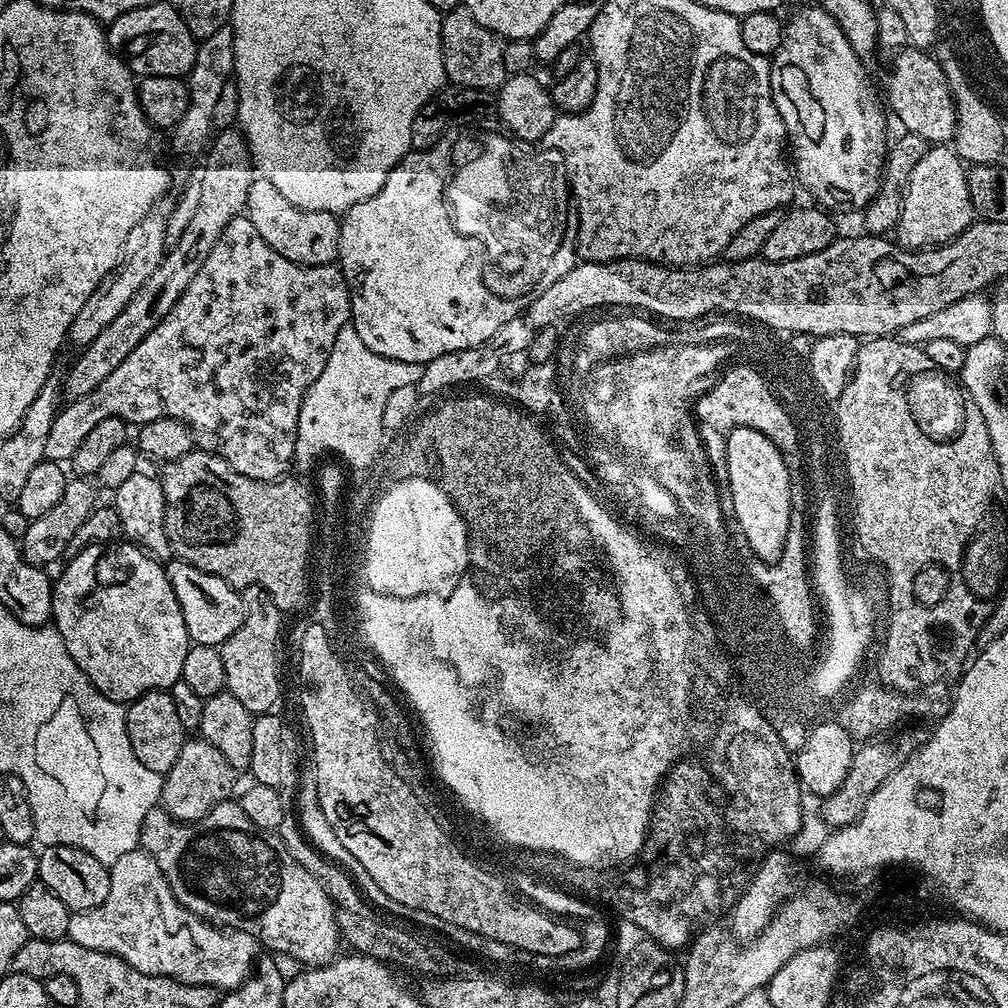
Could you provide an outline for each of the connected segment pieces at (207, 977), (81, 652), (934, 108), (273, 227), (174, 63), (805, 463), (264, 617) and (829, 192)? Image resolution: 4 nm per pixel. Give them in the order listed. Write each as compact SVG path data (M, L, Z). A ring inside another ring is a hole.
M137 850L130 854L122 854L122 858L118 858L118 862L110 866L108 877L110 890L102 903L85 912L72 913L67 939L78 942L78 946L90 946L90 950L114 954L142 974L168 976L180 984L231 990L242 987L248 977L253 975L258 957L261 955L259 952L262 952L260 941L245 932L225 931L182 907L178 898L174 898L172 888L162 874L158 862L154 862L154 858L147 852Z
M109 542L91 544L71 557L60 577L52 586L51 623L58 630L70 658L88 675L88 680L106 698L117 704L127 705L147 692L170 690L181 680L182 662L190 647L186 622L174 598L174 590L168 581L167 571L161 561L152 559L138 544ZM112 556L116 564L128 567L128 577L112 584L108 577L108 560Z
M905 46L899 51L895 53L894 59L896 61L892 64L892 69L888 72L888 100L886 96L886 104L887 107L890 109L891 115L892 112L894 115L897 116L898 119L900 119L901 129L903 129L904 132L913 132L914 134L918 134L922 138L926 138L929 142L929 145L935 146L938 144L948 144L949 141L955 137L956 134L956 107L954 106L954 102L952 101L952 92L948 88L948 79L946 78L944 71L940 69L940 61L937 59L935 55L929 54L927 51L914 48L911 46Z
M256 178L246 194L244 207L248 220L258 230L262 242L282 258L302 266L322 266L333 263L340 255L340 220L331 212L311 212L294 206L270 182Z
M153 2L138 10L130 10L107 25L108 48L124 61L129 72L137 77L178 76L187 77L194 66L196 37L186 30L186 22L167 2Z
M736 370L736 374L724 372L720 380L706 394L704 400L695 401L694 414L697 421L703 426L721 432L732 431L734 428L756 429L766 434L783 456L786 466L792 468L811 467L810 444L804 444L792 424L788 424L788 416L782 408L770 398L764 384L752 370Z
M250 584L242 592L244 598L244 624L226 638L224 644L219 645L222 654L222 666L226 670L224 679L226 691L234 694L246 710L254 714L268 714L280 700L280 627L283 626L285 617L280 611L280 607L270 598L270 594L265 588L260 588L257 584Z
M819 6L800 8L789 18L788 24L786 20L780 45L770 57L772 97L784 123L790 156L794 161L795 179L799 187L801 184L816 199L813 201L819 207L833 213L859 213L868 207L868 203L876 197L876 192L880 189L884 157L890 147L890 136L884 133L885 105L881 97L880 100L876 97L872 80L860 60L863 60L861 53L850 46L836 19Z

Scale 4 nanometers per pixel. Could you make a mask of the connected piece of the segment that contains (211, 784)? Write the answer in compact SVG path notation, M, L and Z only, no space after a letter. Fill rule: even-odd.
M202 738L185 739L174 766L170 766L170 770L163 773L162 807L176 820L200 820L210 814L214 806L225 803L231 797L228 795L232 791L237 791L236 776L237 769L232 768L230 762L226 762L225 756L218 751L218 746L210 746L210 742Z

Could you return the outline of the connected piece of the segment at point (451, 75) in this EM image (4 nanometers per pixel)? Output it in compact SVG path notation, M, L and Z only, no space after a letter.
M461 6L458 8L452 9L451 12L443 13L441 22L440 22L440 36L444 41L442 42L442 54L444 55L444 75L447 77L449 81L457 88L477 88L478 90L482 90L483 92L491 92L495 93L499 88L504 85L505 80L508 79L509 74L506 70L506 66L502 62L502 50L504 49L505 41L501 39L501 37L497 36L496 33L492 32L486 26L482 26L475 20L470 13L468 13L468 9Z

